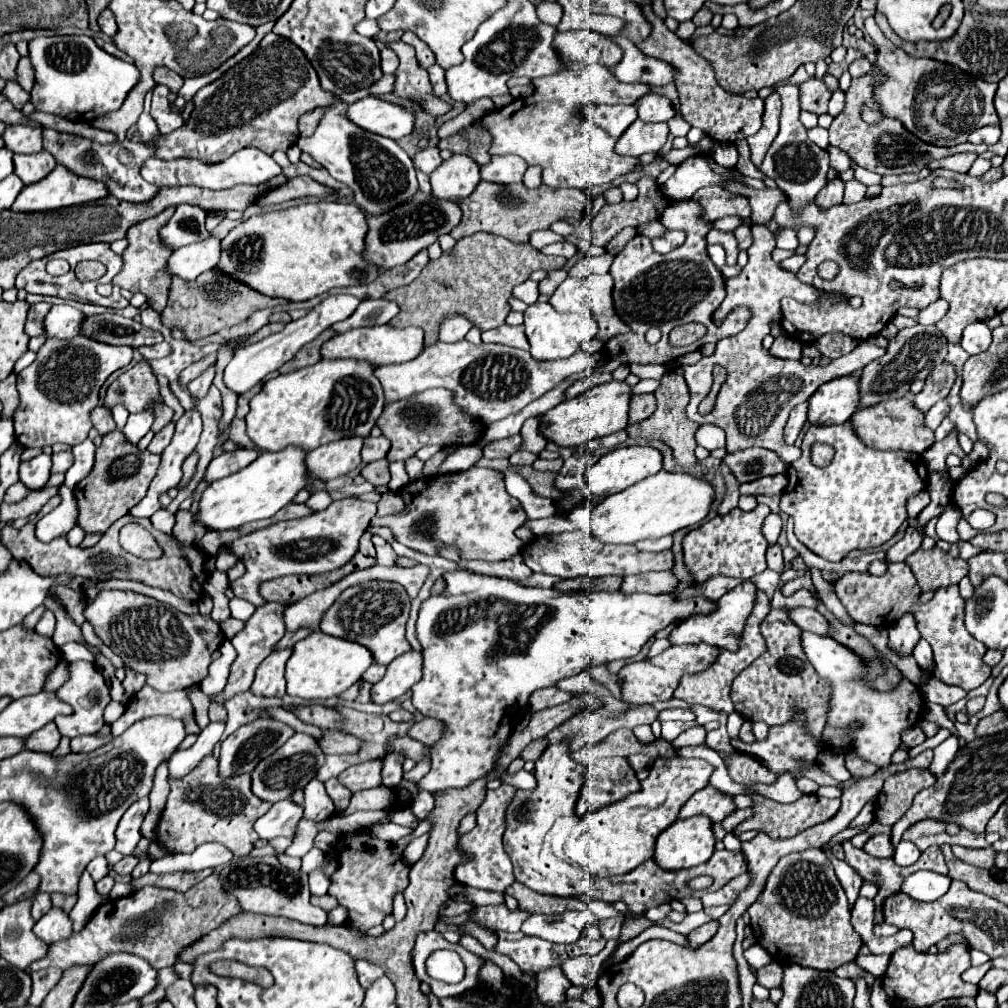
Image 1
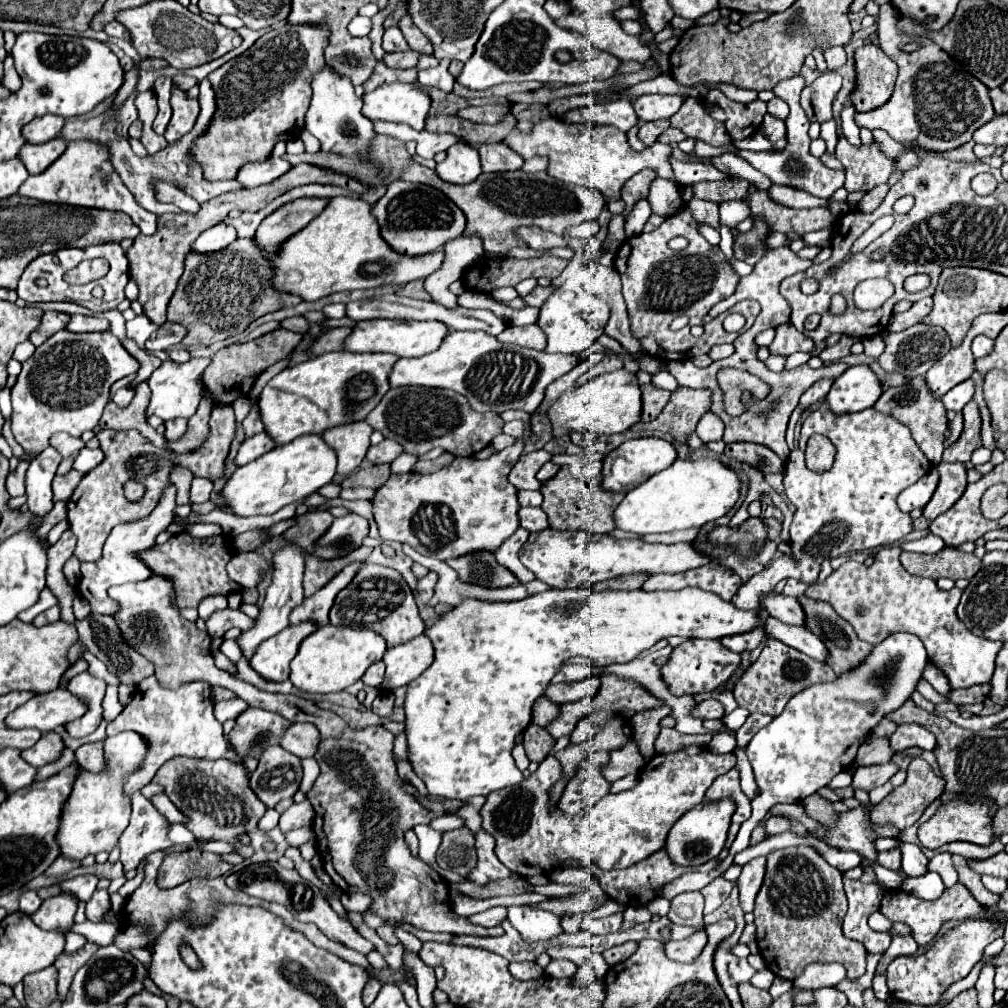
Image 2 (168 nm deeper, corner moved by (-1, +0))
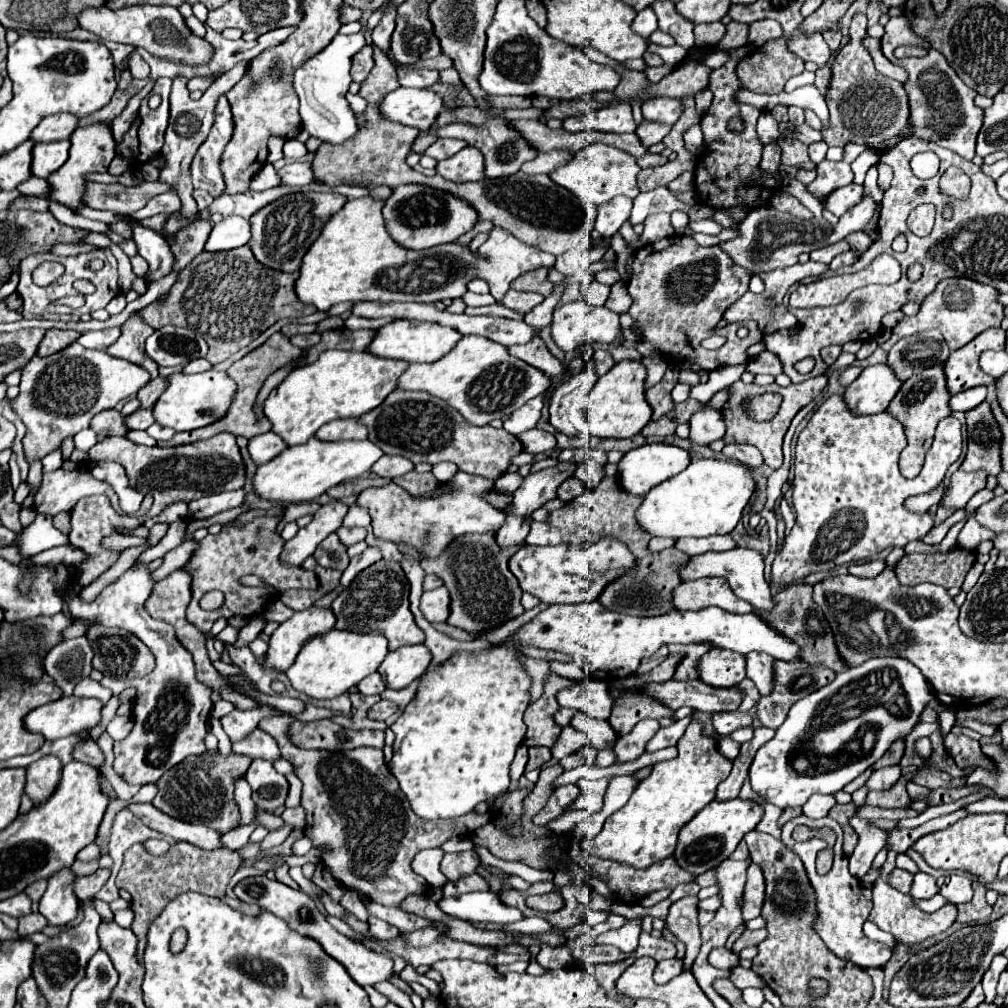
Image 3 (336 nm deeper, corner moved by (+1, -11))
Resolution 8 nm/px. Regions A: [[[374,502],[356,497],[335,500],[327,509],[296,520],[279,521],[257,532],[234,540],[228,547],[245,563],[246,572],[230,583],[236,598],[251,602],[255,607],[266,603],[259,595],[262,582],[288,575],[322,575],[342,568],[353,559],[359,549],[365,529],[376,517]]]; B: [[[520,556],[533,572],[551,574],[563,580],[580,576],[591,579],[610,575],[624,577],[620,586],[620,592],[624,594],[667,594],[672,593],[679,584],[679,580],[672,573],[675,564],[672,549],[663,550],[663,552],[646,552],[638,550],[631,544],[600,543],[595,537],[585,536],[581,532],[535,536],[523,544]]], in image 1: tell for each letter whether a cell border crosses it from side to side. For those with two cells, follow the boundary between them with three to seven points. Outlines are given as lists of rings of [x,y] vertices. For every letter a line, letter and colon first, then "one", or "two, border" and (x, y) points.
A: one
B: two, border (671, 571), (651, 570), (624, 577)

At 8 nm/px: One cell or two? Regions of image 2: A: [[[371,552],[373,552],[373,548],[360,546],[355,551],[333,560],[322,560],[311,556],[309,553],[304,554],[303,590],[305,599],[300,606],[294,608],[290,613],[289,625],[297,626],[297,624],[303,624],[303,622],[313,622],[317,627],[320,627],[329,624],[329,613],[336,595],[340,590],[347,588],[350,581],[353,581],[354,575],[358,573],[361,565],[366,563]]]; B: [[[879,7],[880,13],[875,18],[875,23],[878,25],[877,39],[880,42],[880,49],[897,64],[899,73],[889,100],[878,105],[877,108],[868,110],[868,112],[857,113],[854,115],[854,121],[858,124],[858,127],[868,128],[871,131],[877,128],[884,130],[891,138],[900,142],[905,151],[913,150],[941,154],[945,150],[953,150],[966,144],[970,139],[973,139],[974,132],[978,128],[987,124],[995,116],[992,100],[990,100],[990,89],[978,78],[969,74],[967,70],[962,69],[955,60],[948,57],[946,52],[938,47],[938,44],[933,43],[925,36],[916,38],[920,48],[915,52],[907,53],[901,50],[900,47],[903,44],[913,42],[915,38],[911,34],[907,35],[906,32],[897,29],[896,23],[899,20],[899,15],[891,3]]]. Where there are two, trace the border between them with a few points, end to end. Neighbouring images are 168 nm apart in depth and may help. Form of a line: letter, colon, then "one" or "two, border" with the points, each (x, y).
A: two, border (361, 564), (359, 562), (350, 563), (329, 582), (305, 597)
B: one

